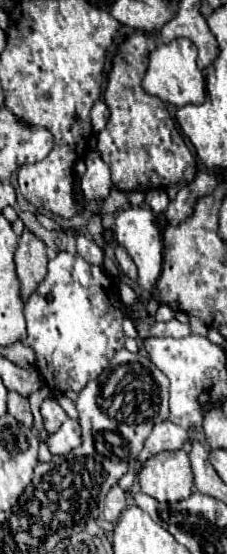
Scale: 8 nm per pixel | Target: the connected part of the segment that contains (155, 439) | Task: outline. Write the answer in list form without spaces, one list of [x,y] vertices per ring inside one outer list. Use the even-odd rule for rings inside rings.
[[[162,421],[158,425],[154,425],[152,433],[148,435],[144,449],[140,453],[140,461],[144,463],[148,457],[152,457],[154,453],[160,451],[176,451],[182,449],[182,445],[188,441],[188,431],[174,425],[172,421]]]

